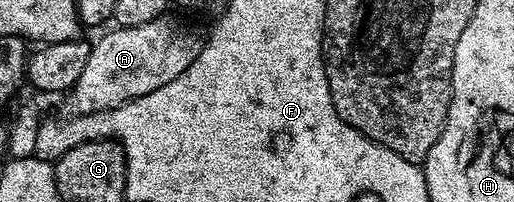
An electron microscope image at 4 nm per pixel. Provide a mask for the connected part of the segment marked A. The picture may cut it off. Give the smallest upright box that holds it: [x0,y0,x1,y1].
[67,17,203,115]

